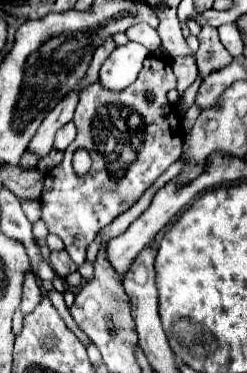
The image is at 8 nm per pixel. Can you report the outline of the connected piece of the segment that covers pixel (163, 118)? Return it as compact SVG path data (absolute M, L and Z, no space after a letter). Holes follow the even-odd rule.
M153 55L147 59L135 83L121 93L113 93L101 87L101 83L93 83L81 91L73 117L77 137L65 149L63 161L45 177L41 195L43 221L49 233L63 239L65 251L77 265L85 261L85 249L95 239L95 233L137 203L141 193L181 155L181 123L177 111L167 101L171 89L177 89L177 79L169 57ZM147 93L153 95L151 101L145 97ZM79 147L87 149L93 157L93 167L83 177L77 177L71 169L71 155Z

